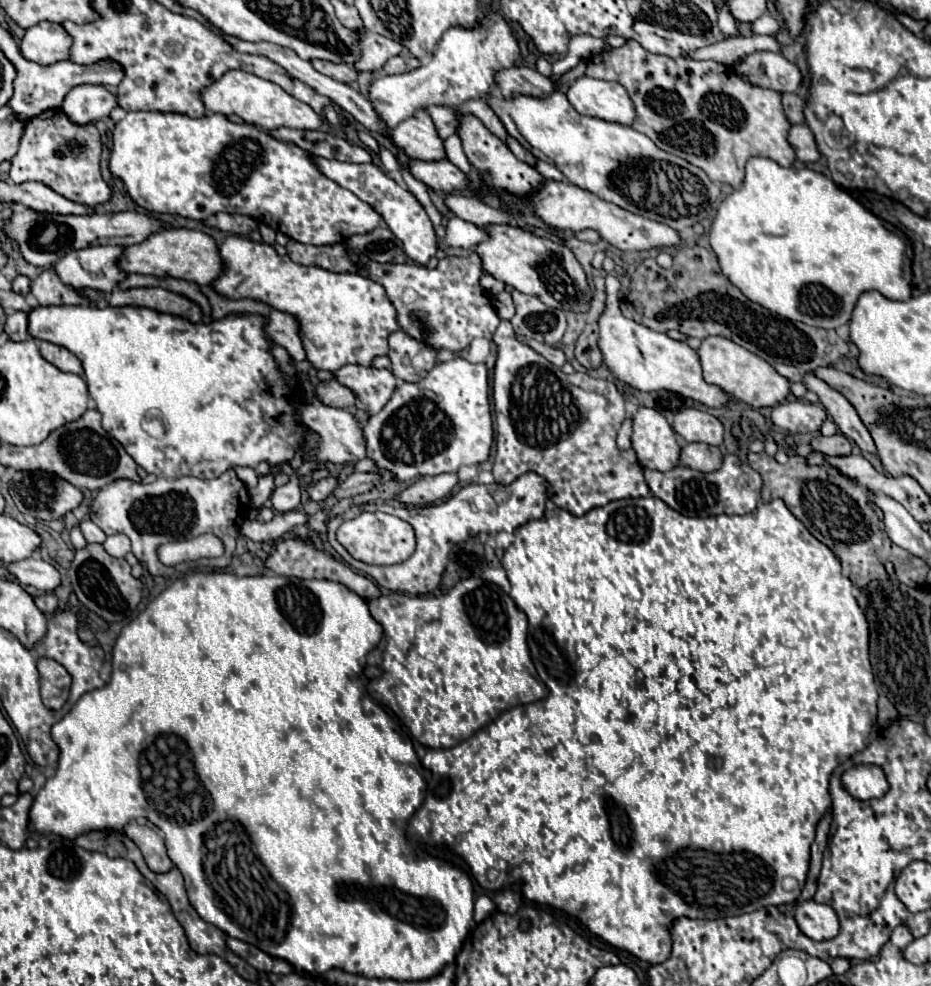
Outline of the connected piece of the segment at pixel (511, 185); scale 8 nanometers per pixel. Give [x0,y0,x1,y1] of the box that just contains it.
[456,115,542,197]

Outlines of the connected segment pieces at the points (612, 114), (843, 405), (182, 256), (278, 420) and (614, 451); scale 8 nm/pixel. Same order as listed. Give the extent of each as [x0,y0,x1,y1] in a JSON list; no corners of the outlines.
[[566,75,636,125],[804,373,876,453],[116,229,222,285],[28,307,316,479],[492,321,650,517]]

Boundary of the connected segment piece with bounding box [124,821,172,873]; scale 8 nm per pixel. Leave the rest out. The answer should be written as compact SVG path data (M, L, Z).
M130 821L124 827L124 835L128 839L132 839L140 847L140 851L144 855L144 861L148 863L148 867L154 873L166 873L166 871L170 871L172 861L170 861L170 857L166 853L164 837L160 837L150 827L140 827L136 821Z

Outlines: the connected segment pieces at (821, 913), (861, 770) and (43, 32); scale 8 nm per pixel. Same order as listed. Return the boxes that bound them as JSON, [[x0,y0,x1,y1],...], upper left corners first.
[[794,899,838,941],[842,765,890,801],[20,21,70,65]]

